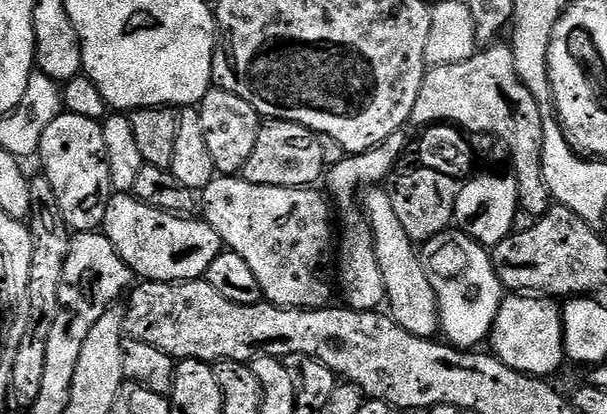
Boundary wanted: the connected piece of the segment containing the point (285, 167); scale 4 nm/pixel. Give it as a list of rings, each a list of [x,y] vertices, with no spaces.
[[[264,122],[259,128],[257,145],[253,145],[253,154],[245,161],[241,175],[257,185],[311,187],[318,184],[315,182],[324,178],[325,166],[317,135],[296,123]]]

